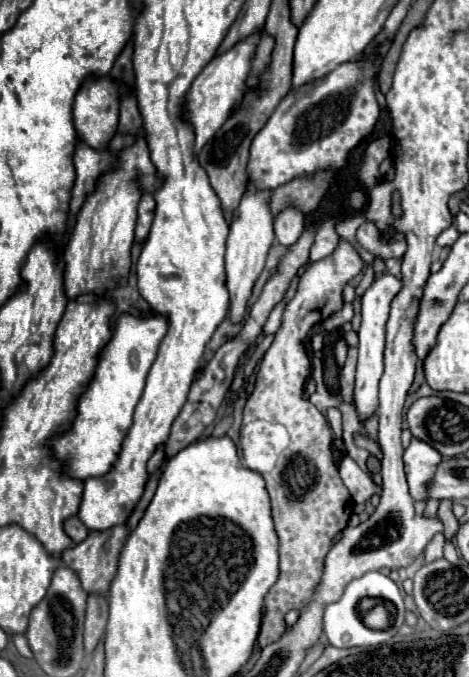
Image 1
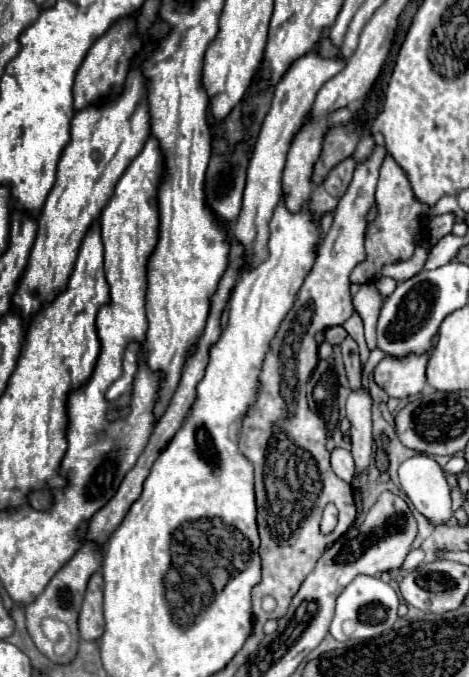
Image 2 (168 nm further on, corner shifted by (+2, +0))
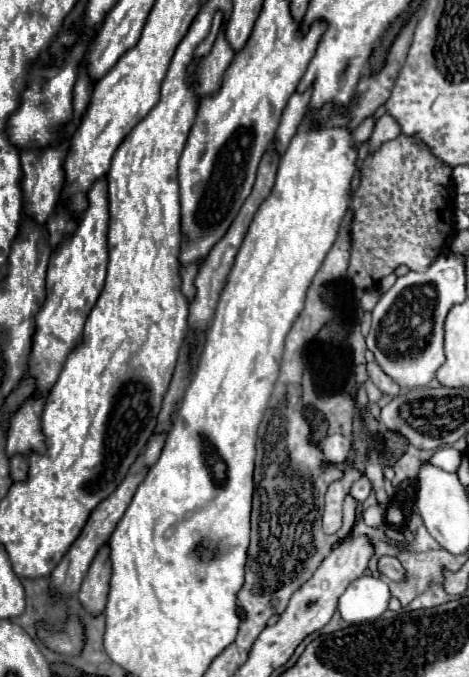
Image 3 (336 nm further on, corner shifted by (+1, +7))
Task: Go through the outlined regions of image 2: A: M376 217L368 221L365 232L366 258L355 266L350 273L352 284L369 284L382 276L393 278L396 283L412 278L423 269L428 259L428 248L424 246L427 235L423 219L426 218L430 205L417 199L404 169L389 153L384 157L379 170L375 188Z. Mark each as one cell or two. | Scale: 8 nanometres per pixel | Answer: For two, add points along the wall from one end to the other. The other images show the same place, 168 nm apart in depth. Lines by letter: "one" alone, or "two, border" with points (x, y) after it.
A: two, border (423, 245), (420, 244), (407, 259), (385, 265), (380, 271), (381, 274)

